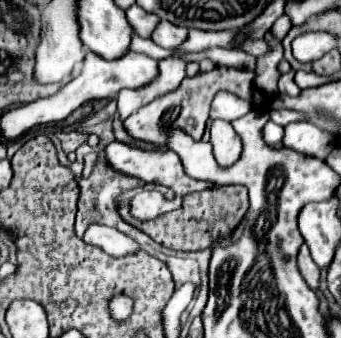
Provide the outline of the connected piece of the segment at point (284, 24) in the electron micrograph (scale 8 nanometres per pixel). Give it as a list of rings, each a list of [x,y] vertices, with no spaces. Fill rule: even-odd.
[[[280,16],[276,22],[274,22],[274,26],[272,26],[272,36],[276,38],[276,40],[282,40],[286,34],[288,34],[288,30],[292,28],[292,24],[290,24],[290,20],[288,18],[284,18],[284,16]]]

